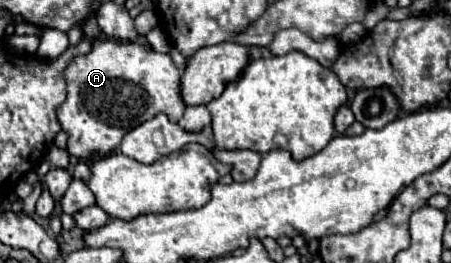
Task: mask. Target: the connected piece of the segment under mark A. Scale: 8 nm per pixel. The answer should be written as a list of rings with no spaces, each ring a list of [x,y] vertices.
[[[95,39],[93,49],[87,55],[77,55],[71,59],[63,71],[67,81],[67,99],[57,107],[57,121],[61,129],[69,135],[67,153],[77,159],[105,157],[113,153],[125,133],[137,125],[153,119],[157,113],[165,113],[169,121],[177,123],[185,111],[185,103],[179,95],[179,69],[173,65],[167,53],[157,53],[149,45],[135,41],[117,41],[117,39]]]

